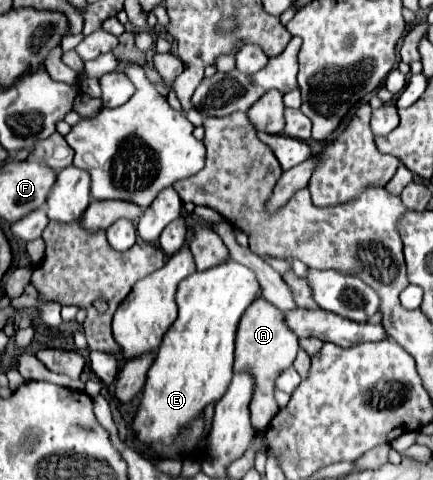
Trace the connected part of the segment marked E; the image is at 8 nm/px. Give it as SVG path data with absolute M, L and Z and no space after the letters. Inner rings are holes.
M227 260L225 264L195 272L179 284L177 306L179 318L167 330L153 364L147 372L141 402L131 422L133 434L147 446L159 446L163 458L183 460L185 450L175 442L179 432L199 418L207 404L221 400L233 376L233 348L237 324L245 308L255 300L259 282L255 274Z

